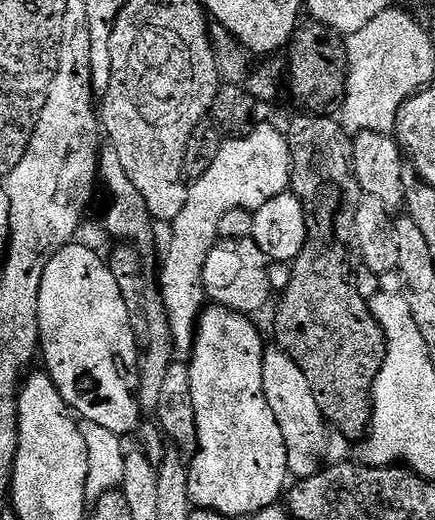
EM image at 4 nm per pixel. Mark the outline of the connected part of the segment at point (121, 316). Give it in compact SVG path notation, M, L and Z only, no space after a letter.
M69 244L59 250L52 257L50 264L46 264L46 272L42 272L42 292L38 296L38 324L40 325L40 349L42 362L44 358L43 369L54 380L54 384L58 388L58 392L68 401L68 405L83 421L93 422L94 424L102 424L102 428L110 428L110 432L127 436L132 434L140 426L140 417L142 411L140 409L140 401L136 393L140 390L140 356L141 347L138 345L134 330L131 328L130 314L126 310L126 303L122 298L122 291L118 288L118 283L114 280L109 263L99 258L94 251L88 246L76 246L77 244Z

